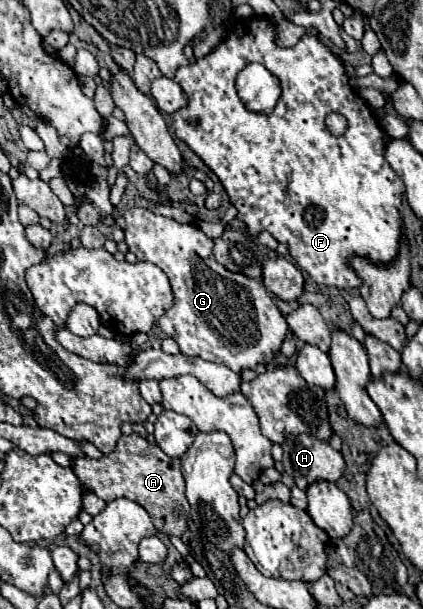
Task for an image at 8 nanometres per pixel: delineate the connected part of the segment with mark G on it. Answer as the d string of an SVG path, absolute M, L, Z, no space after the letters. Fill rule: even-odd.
M139 207L127 209L123 217L127 223L125 241L129 245L129 251L135 253L139 261L149 261L161 267L171 279L175 307L171 307L171 311L167 311L167 315L159 319L159 327L167 337L177 341L181 353L197 355L213 363L223 363L231 371L239 373L241 369L253 369L255 365L269 363L281 351L281 343L289 333L289 325L277 309L269 291L261 281L251 279L243 273L233 273L217 263L213 257L213 239L209 239L199 227L195 227L195 223L179 223L175 219L153 215L149 209Z

